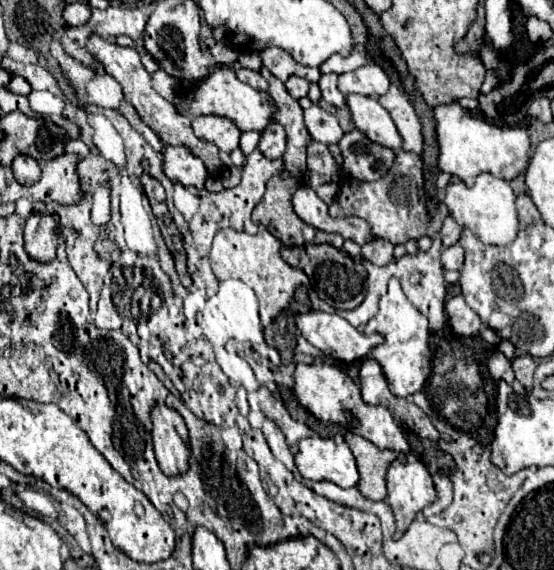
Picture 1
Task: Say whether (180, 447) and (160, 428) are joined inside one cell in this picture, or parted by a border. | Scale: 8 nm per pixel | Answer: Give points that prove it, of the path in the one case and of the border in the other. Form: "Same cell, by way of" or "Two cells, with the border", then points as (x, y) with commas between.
Same cell, by way of (167, 440)

